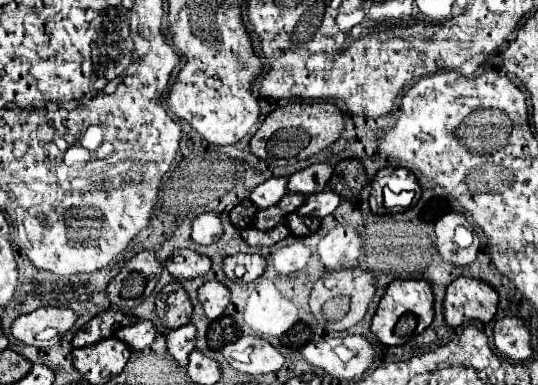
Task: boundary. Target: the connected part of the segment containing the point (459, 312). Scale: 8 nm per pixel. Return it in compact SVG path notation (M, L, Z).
M456 278L444 298L444 316L448 326L456 328L466 320L490 322L498 310L498 292L484 280Z

